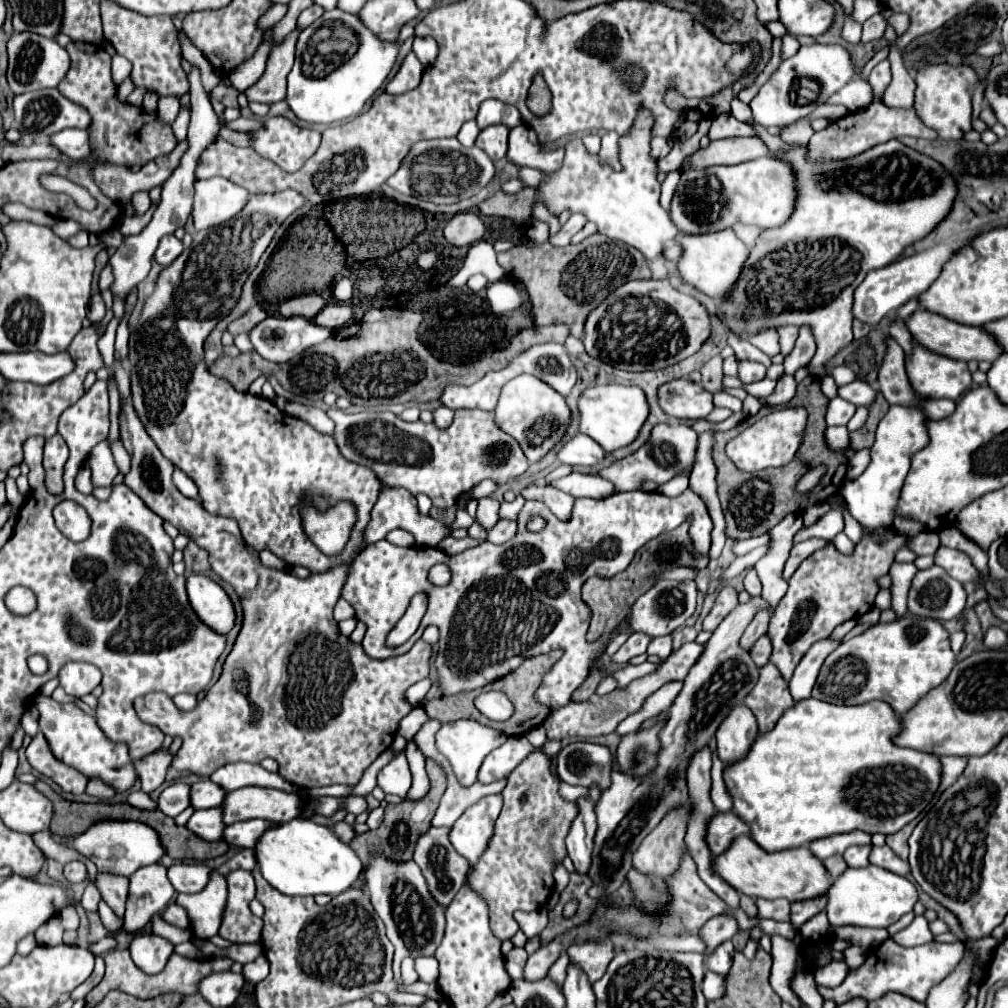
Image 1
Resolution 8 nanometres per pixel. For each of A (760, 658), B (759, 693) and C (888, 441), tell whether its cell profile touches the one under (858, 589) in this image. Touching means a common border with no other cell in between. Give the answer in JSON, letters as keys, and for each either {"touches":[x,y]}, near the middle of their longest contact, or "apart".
{"A":{"touches":[771,646]},"B":{"touches":[779,671]},"C":{"touches":[883,527]}}

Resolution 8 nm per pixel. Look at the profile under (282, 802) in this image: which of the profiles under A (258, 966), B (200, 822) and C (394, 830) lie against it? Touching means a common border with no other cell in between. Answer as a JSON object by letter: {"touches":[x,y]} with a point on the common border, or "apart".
{"A":"apart","B":{"touches":[222,816]},"C":"apart"}

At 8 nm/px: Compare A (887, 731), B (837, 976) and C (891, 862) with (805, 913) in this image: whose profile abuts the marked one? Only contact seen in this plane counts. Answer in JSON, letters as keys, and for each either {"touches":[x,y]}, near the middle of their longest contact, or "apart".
{"A":"apart","B":"apart","C":"apart"}

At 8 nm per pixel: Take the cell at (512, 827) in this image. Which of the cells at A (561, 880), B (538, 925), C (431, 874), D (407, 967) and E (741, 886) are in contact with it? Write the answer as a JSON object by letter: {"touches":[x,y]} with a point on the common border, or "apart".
{"A":{"touches":[552,875]},"B":{"touches":[525,911]},"C":{"touches":[467,876]},"D":"apart","E":"apart"}

